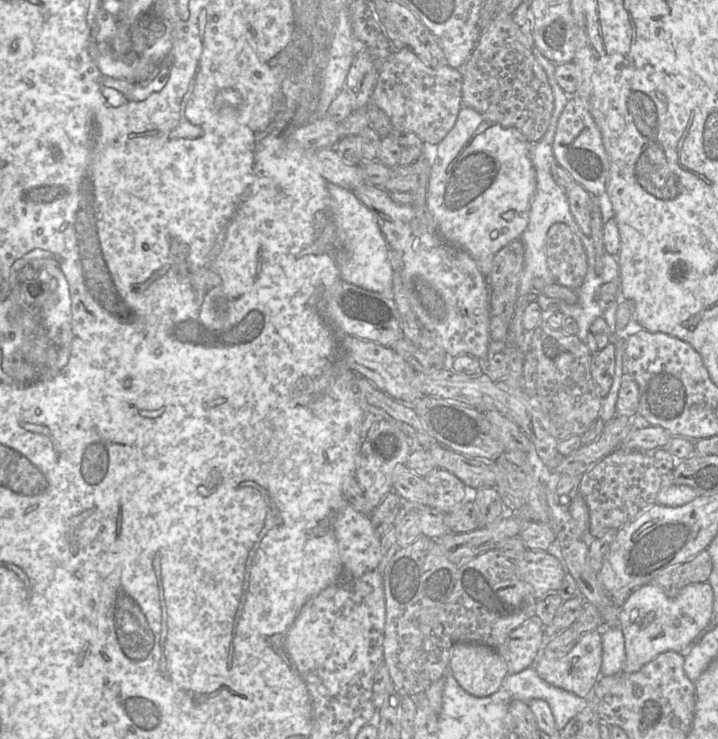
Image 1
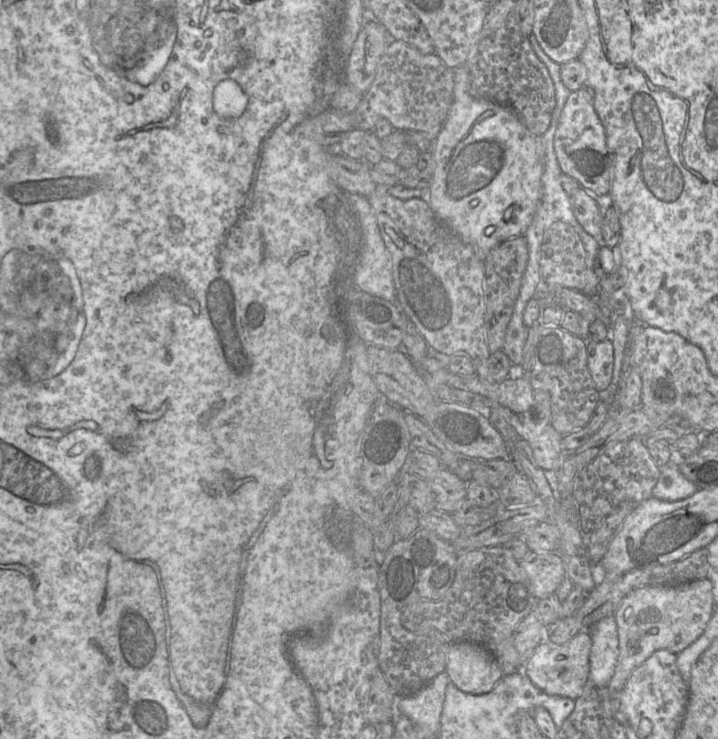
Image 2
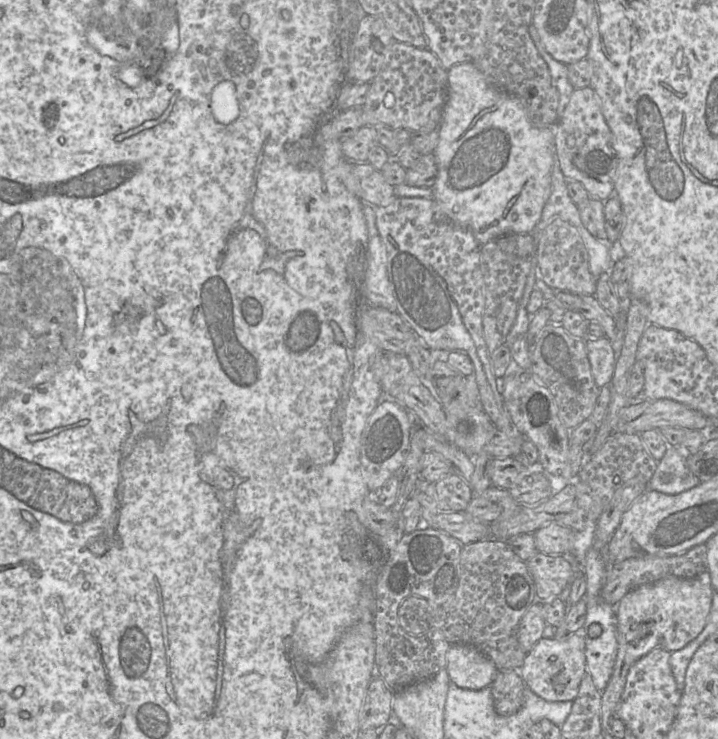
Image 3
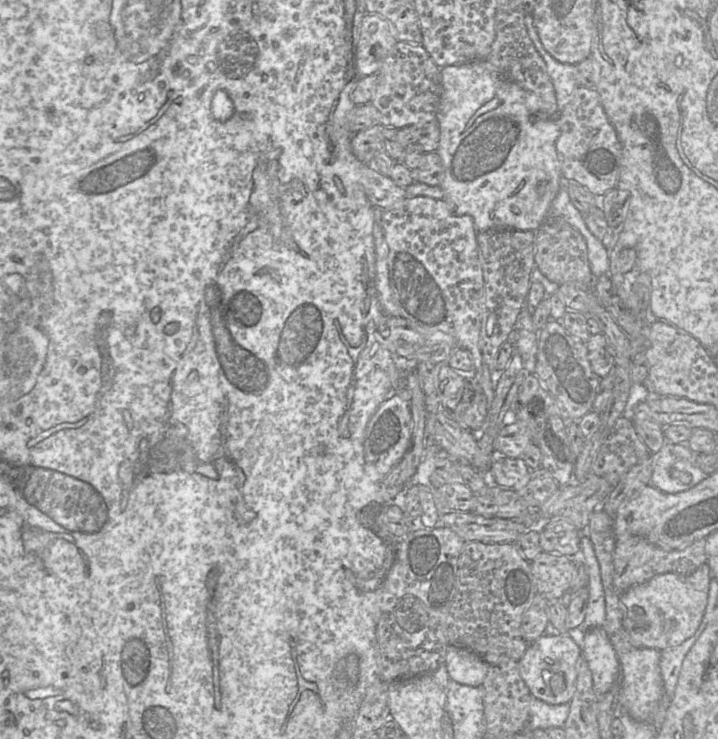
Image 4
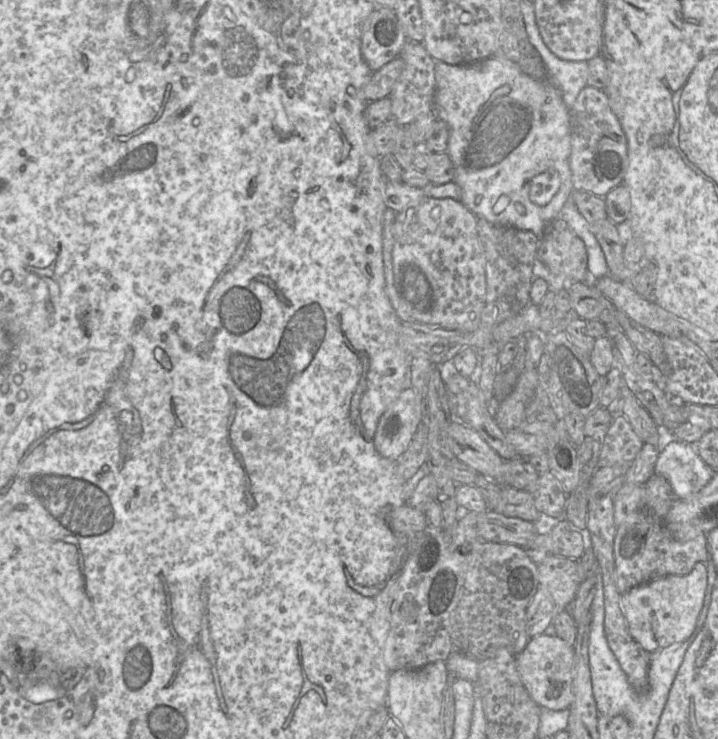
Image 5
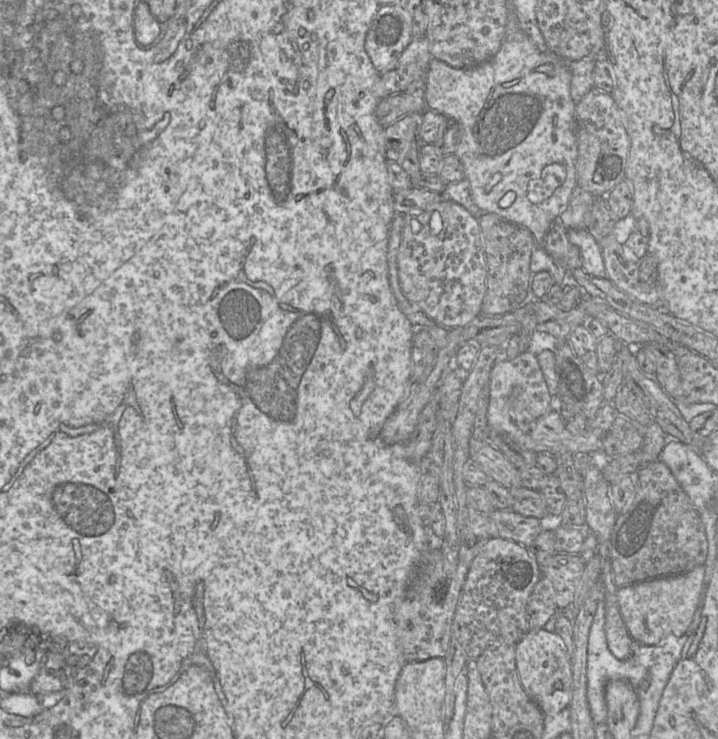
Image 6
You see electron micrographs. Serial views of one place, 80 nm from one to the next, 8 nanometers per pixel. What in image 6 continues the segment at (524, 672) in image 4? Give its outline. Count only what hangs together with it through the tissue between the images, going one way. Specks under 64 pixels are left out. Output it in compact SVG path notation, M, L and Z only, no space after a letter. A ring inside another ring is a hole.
M544 628L530 629L516 645L516 666L521 684L544 715L567 708L572 698L572 664L561 637Z

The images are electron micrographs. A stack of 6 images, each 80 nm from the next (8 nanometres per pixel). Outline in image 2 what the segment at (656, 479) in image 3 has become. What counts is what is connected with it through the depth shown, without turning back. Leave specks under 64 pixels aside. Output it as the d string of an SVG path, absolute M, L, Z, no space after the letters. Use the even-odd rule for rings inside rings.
M677 457L659 467L660 477L653 488L654 497L665 501L677 501L693 495L698 487L688 480L679 470L679 460Z

